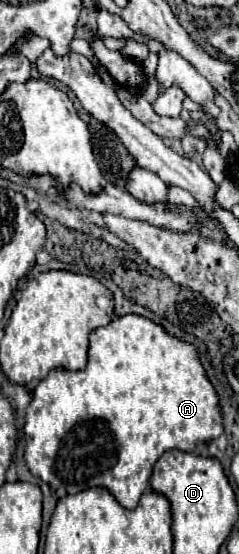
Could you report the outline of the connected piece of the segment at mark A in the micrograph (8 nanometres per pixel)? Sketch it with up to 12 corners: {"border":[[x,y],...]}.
{"border":[[141,315],[89,335],[25,417],[59,495],[135,509],[223,433],[199,349]]}

